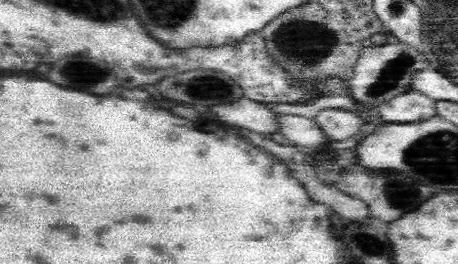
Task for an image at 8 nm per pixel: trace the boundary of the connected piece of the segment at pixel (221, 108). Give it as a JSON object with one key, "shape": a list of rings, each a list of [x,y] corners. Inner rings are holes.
{"shape":[[[238,99],[238,101],[214,104],[210,111],[216,117],[220,117],[224,123],[230,123],[232,127],[240,129],[244,127],[263,134],[280,132],[280,113],[273,111],[263,102]]]}

